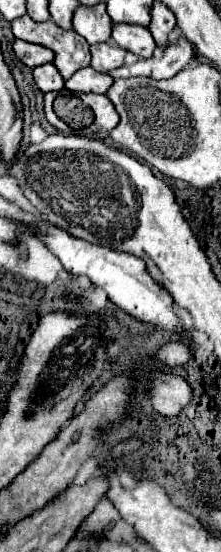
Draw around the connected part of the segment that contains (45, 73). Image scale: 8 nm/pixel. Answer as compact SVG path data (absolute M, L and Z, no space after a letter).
M45 63L45 65L39 65L33 69L33 79L37 83L37 87L43 91L43 93L49 93L49 91L61 91L65 81L63 77L59 75L59 71L53 67L53 63Z

